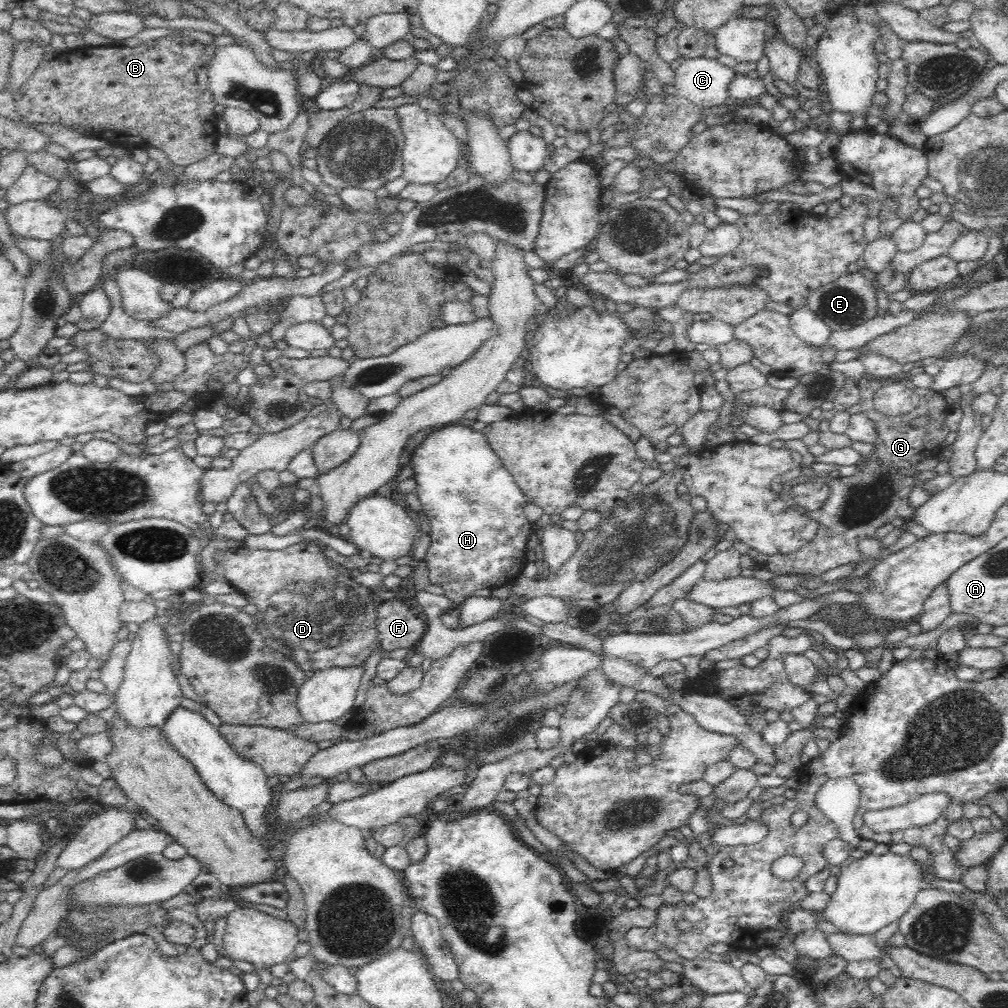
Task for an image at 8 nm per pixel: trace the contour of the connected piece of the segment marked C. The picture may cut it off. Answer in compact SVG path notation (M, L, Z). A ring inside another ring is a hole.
M689 58L675 70L676 94L696 107L722 106L730 98L730 83L738 76L734 67L723 65L716 59Z

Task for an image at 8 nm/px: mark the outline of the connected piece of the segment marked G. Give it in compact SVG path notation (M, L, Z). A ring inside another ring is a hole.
M865 375L862 377L858 386L861 394L859 398L861 412L875 424L876 431L878 432L879 443L877 444L877 450L873 454L873 457L866 457L863 463L865 464L864 467L862 463L858 463L859 471L853 476L830 478L820 475L818 477L830 486L831 493L822 508L819 508L817 511L806 512L810 518L813 518L817 522L820 529L818 529L814 540L804 546L804 548L787 555L766 556L754 549L750 549L749 546L746 546L746 544L736 539L733 542L733 548L741 555L749 554L749 556L755 560L754 568L770 570L770 572L776 574L776 576L790 576L790 574L811 574L812 577L820 576L827 570L836 568L837 566L856 564L856 562L862 560L864 555L858 551L858 542L860 542L862 538L872 538L880 526L892 522L896 516L903 516L905 519L910 519L913 516L913 510L910 508L910 504L908 504L908 495L917 482L910 475L905 476L898 473L898 468L912 469L918 462L926 460L926 457L936 457L939 452L940 443L942 443L949 434L945 418L950 414L952 406L946 403L945 397L932 393L930 389L922 390L922 388L918 388L919 405L913 411L910 411L902 417L882 415L875 409L875 402L873 401L876 388L878 388L878 386L876 386L878 382L882 382L882 379L868 379ZM919 416L925 416L927 418L925 426L916 427L916 424L913 424L913 420Z

